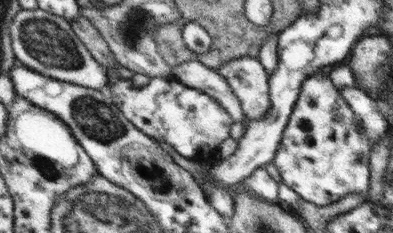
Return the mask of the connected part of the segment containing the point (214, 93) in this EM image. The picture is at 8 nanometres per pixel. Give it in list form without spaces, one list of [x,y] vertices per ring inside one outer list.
[[[191,61],[172,68],[171,77],[187,87],[205,92],[216,99],[217,103],[220,103],[221,107],[224,107],[233,117],[234,122],[246,122],[246,115],[239,98],[231,91],[231,87],[227,85],[227,81],[221,77],[218,70],[209,69],[207,65]]]

